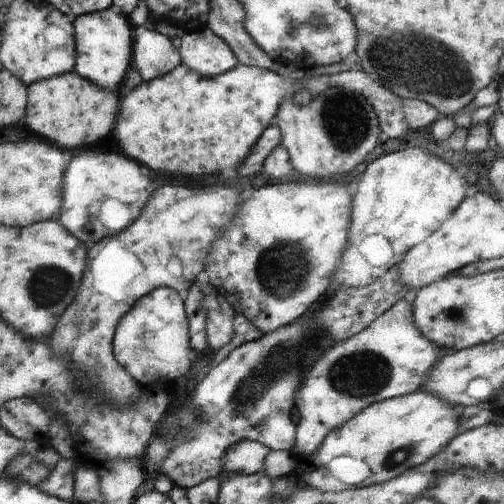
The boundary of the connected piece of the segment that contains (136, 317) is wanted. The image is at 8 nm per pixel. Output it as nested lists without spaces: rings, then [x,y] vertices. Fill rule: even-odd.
[[[159,287],[134,304],[131,311],[120,320],[114,337],[115,360],[131,374],[140,386],[158,384],[167,388],[173,385],[176,379],[189,372],[192,362],[188,358],[188,353],[192,349],[189,346],[189,327],[183,302],[184,296],[176,290]]]

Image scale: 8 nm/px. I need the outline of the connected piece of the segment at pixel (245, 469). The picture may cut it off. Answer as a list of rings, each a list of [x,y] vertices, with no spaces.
[[[246,441],[234,444],[223,456],[223,472],[220,478],[227,479],[230,475],[241,473],[252,475],[263,468],[265,455],[270,449],[262,444]]]

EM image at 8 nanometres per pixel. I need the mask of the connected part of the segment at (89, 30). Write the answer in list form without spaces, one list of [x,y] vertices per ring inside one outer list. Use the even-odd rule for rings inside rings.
[[[108,8],[107,11],[80,16],[76,19],[75,30],[78,50],[76,73],[99,88],[115,91],[116,86],[126,76],[132,58],[132,36],[128,20]]]

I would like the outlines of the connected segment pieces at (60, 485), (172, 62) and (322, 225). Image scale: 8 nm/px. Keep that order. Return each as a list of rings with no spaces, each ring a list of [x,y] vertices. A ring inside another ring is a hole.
[[[62,458],[52,468],[51,474],[44,483],[39,486],[44,493],[64,501],[72,501],[75,496],[74,472],[76,465],[73,460]]]
[[[147,29],[138,31],[133,68],[140,74],[143,82],[169,74],[180,64],[180,56],[170,38]]]
[[[292,182],[285,184],[272,184],[272,186],[262,186],[258,190],[254,190],[252,198],[241,202],[236,210],[235,216],[232,218],[229,226],[211,243],[210,251],[207,255],[207,263],[203,269],[203,277],[205,282],[214,288],[221,295],[222,300],[233,309],[235,315],[240,314],[247,318],[248,321],[263,335],[275,332],[280,328],[286,327],[294,323],[297,319],[310,309],[314,303],[320,300],[320,296],[324,296],[330,282],[331,276],[339,268],[340,258],[343,251],[347,248],[349,221],[351,220],[352,197],[348,192],[348,184],[334,182]]]

